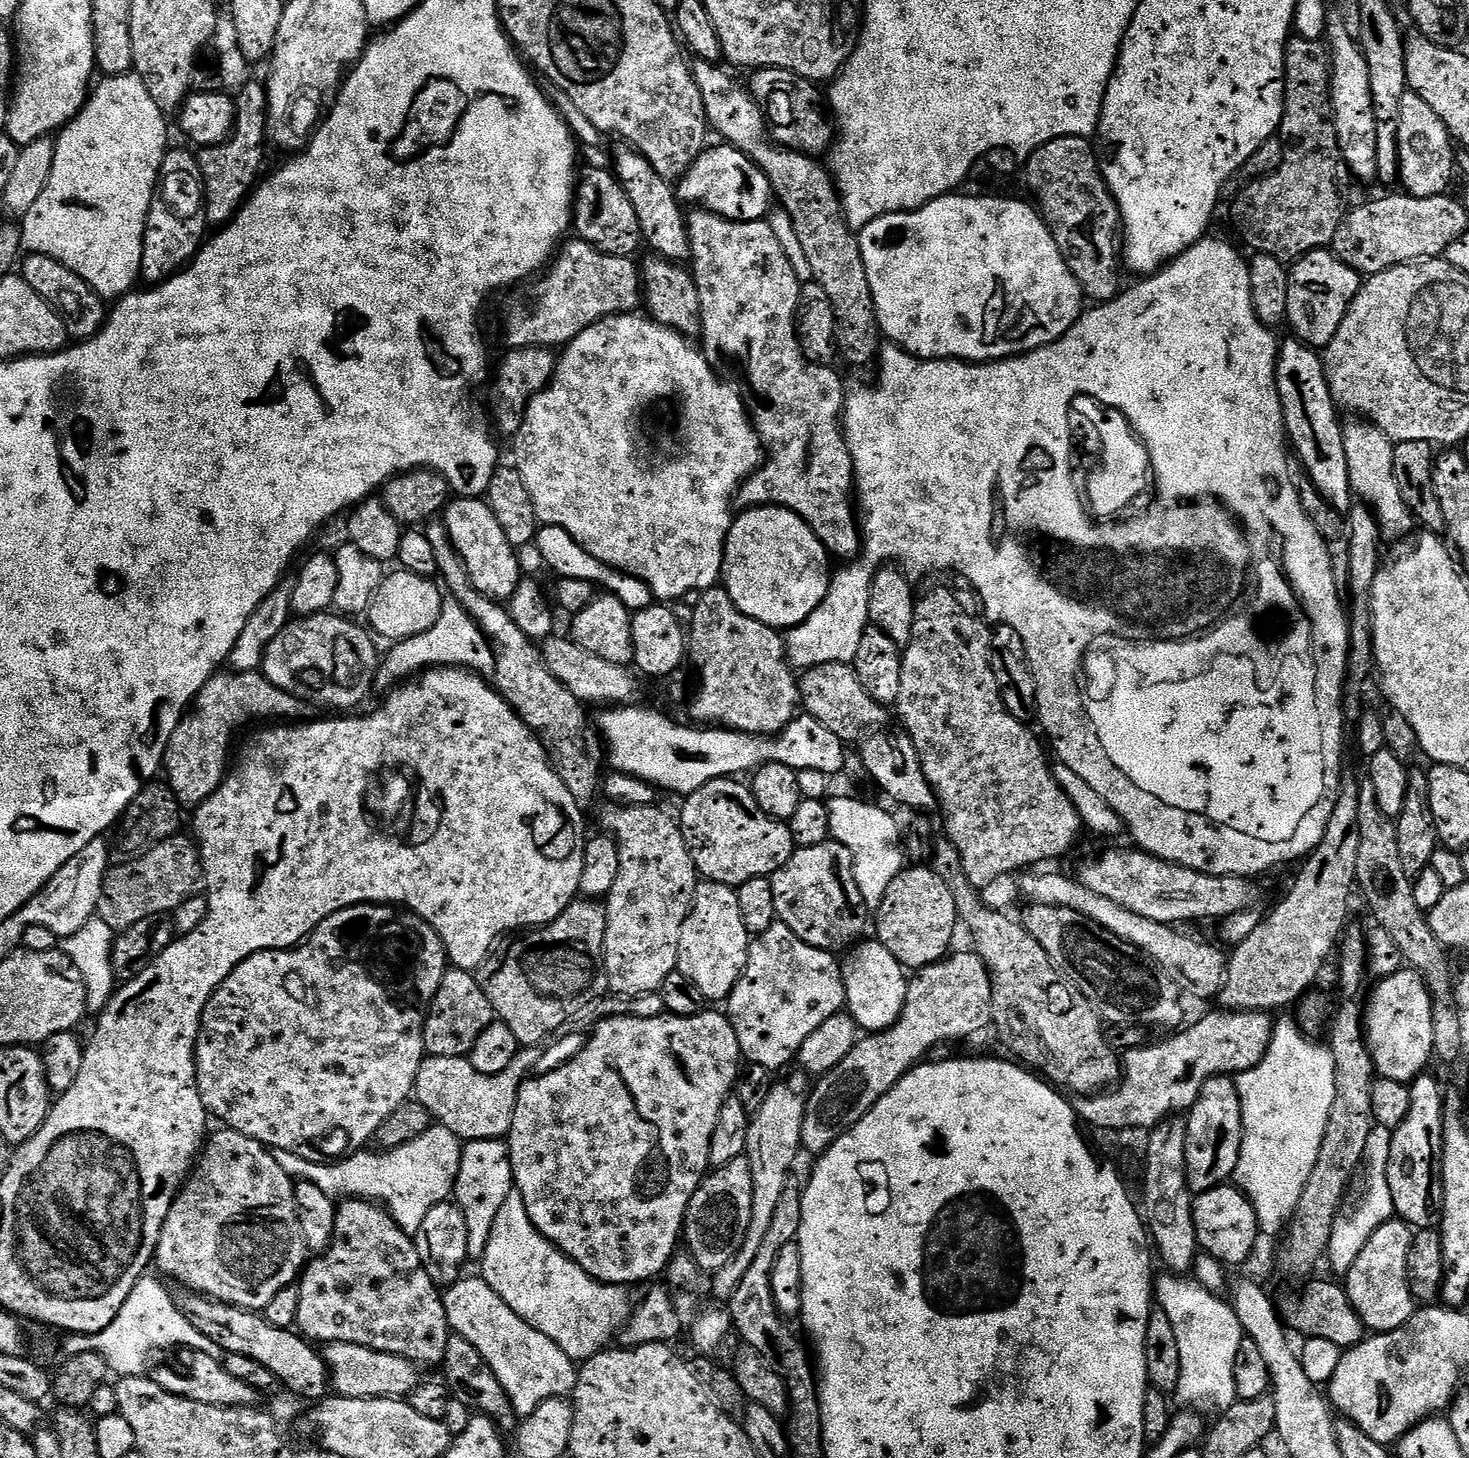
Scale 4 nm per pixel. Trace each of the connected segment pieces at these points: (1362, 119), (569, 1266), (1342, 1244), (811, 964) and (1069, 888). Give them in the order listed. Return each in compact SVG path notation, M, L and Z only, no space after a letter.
M1334 12L1329 15L1326 42L1332 61L1332 78L1329 84L1339 149L1342 150L1343 160L1349 172L1357 181L1375 181L1378 166L1378 161L1375 159L1378 132L1374 117L1373 95L1370 94L1369 64L1356 38L1346 29L1341 13Z
M513 1190L502 1202L498 1210L498 1218L494 1218L494 1226L490 1229L490 1238L486 1242L484 1257L478 1261L479 1275L487 1282L491 1290L506 1302L510 1309L529 1323L541 1334L557 1344L566 1355L575 1362L583 1362L591 1356L605 1351L613 1343L614 1337L628 1323L634 1307L634 1296L623 1284L604 1284L595 1280L582 1266L578 1266L570 1257L562 1254L545 1236L530 1222L530 1214L526 1214L526 1202L522 1202L522 1194Z
M1377 1127L1370 1134L1370 1142L1366 1146L1364 1164L1368 1168L1368 1177L1364 1180L1364 1193L1356 1204L1356 1209L1347 1216L1341 1215L1337 1219L1332 1231L1332 1243L1326 1253L1327 1259L1332 1259L1332 1268L1337 1272L1337 1277L1347 1277L1350 1266L1354 1266L1354 1258L1362 1254L1362 1246L1370 1242L1370 1234L1378 1230L1387 1220L1396 1216L1394 1210L1394 1198L1390 1194L1390 1182L1386 1178L1386 1166L1390 1162L1390 1142L1392 1141L1391 1131L1387 1128Z
M772 924L770 930L755 937L748 945L748 961L740 981L728 995L726 1015L738 1038L741 1057L757 1069L784 1068L800 1054L802 1042L836 1012L845 1007L845 993L841 961L833 953L802 942L785 924Z
M1056 872L1028 875L1032 874L1021 875L1019 882L1021 893L1025 897L1029 896L1029 901L1062 906L1066 910L1078 910L1078 914L1098 922L1098 926L1110 930L1110 934L1118 934L1122 942L1133 944L1138 950L1142 950L1156 967L1161 968L1176 983L1181 993L1188 995L1189 992L1200 1000L1212 1000L1223 987L1229 957L1222 949L1215 948L1204 940L1187 936L1179 927L1142 918L1142 914L1133 914L1131 910L1126 910L1126 906L1118 906L1118 902L1110 902L1110 898L1102 898L1102 894L1086 890L1086 886L1082 886L1079 879L1072 877L1071 880L1070 877L1059 876Z

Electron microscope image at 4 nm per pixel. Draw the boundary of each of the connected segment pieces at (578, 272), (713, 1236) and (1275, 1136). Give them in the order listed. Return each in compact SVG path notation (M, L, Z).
M569 239L559 249L551 267L539 279L527 285L528 293L517 291L516 300L505 306L507 347L515 350L555 349L556 344L567 346L574 338L578 338L578 334L582 334L582 330L594 326L594 322L605 320L607 316L635 313L639 309L636 307L642 304L642 272L636 262L626 256L606 254L585 240Z
M747 1155L726 1162L726 1166L709 1171L696 1193L690 1198L690 1206L684 1215L682 1244L687 1255L705 1273L715 1274L738 1254L746 1234L750 1230L751 1206L754 1183Z
M1277 1019L1272 1029L1272 1041L1262 1062L1235 1077L1238 1098L1242 1106L1244 1137L1234 1180L1253 1204L1259 1231L1265 1237L1266 1235L1279 1237L1292 1219L1298 1206L1298 1198L1302 1198L1306 1178L1310 1178L1310 1170L1314 1170L1314 1162L1318 1162L1318 1150L1326 1134L1330 1106L1334 1106L1332 1049L1325 1045L1323 1048L1312 1040L1315 1039L1309 1038L1295 1019Z

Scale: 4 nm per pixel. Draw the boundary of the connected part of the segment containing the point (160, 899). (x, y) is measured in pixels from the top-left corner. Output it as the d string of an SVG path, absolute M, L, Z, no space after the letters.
M184 834L171 836L162 843L155 844L148 851L141 852L136 859L109 867L108 877L102 886L102 898L96 907L99 920L106 922L106 926L110 926L113 933L119 934L125 928L134 926L134 922L142 922L142 918L147 916L175 913L176 908L182 906L182 902L201 895L204 883L204 867L200 861L200 849L189 837L188 840Z

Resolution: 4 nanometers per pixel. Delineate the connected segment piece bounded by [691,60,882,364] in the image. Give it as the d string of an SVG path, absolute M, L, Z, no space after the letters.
M696 60L695 63L691 65L692 77L694 78L694 82L698 86L698 90L702 94L702 102L704 103L704 109L706 110L706 114L708 115L708 122L713 133L716 132L721 136L723 143L725 145L736 148L742 154L746 154L752 161L755 162L759 168L766 174L767 178L770 179L773 195L777 198L779 205L783 208L783 211L786 211L790 214L792 228L795 230L795 233L798 234L798 240L802 243L803 253L806 254L806 260L810 264L811 272L812 272L812 280L815 283L818 283L822 286L822 290L826 290L827 296L830 298L831 304L834 306L834 318L836 319L836 347L838 349L839 355L841 357L844 356L849 360L852 364L868 364L877 359L878 353L882 347L882 333L880 330L879 324L876 323L876 311L874 310L874 298L870 294L870 282L866 282L866 270L865 263L862 262L862 254L861 254L861 246L860 241L855 234L855 231L849 226L848 220L844 216L844 208L843 204L840 201L840 195L835 188L835 181L831 177L831 173L824 167L824 169L818 165L818 163L813 157L807 156L801 152L794 152L788 149L781 148L779 145L773 144L773 141L770 137L770 128L768 125L768 120L764 111L764 114L761 110L763 108L759 101L755 96L752 95L751 91L747 87L744 88L739 84L738 81L735 80L732 76L727 76L726 73L723 72L723 67L707 64L705 60Z

